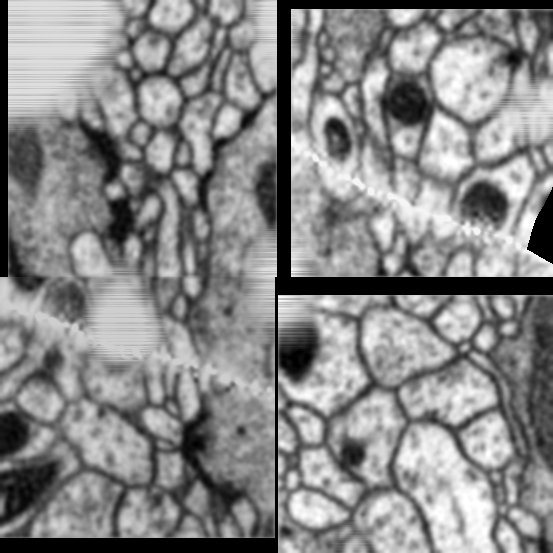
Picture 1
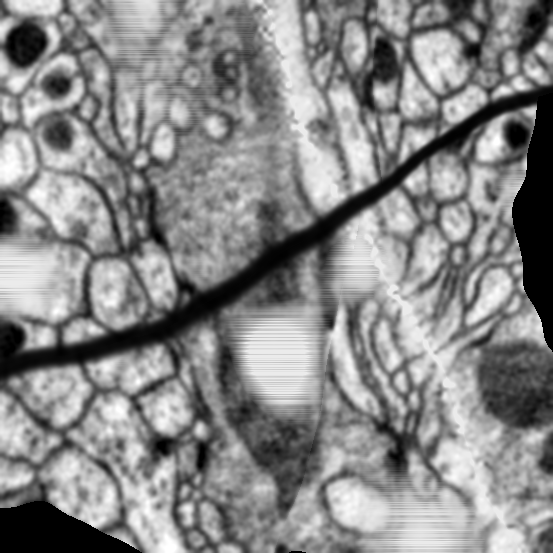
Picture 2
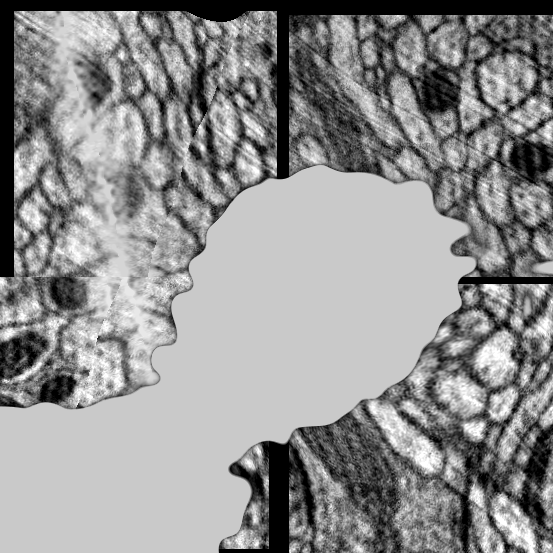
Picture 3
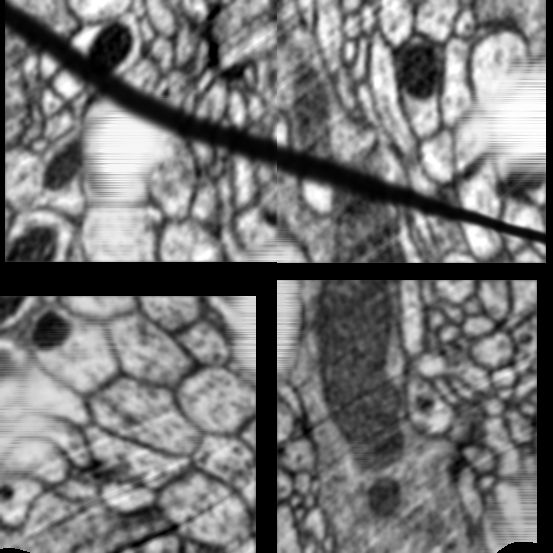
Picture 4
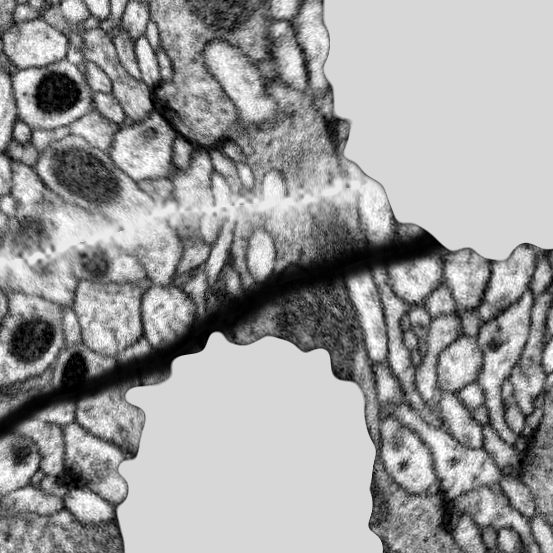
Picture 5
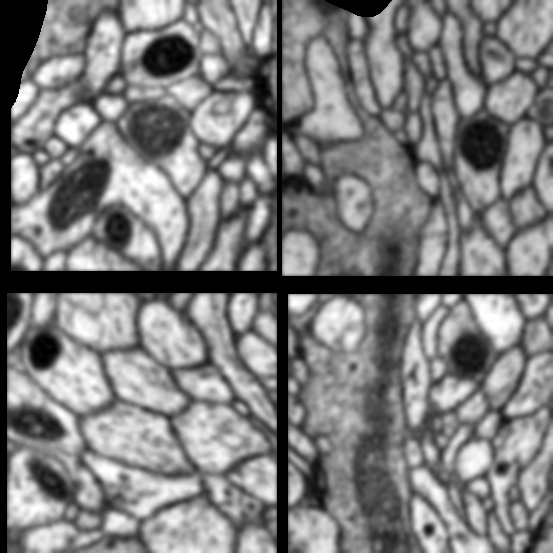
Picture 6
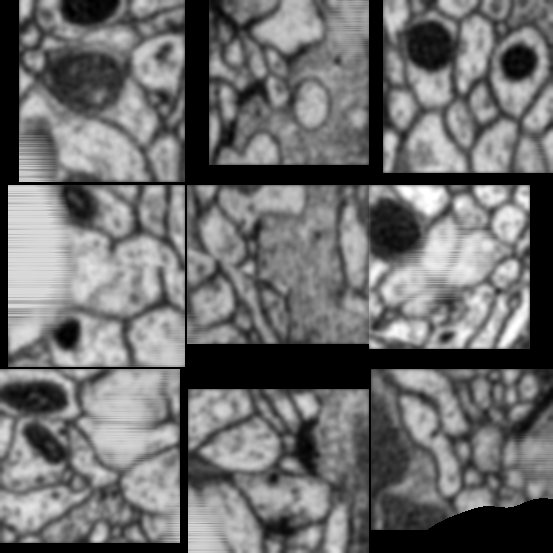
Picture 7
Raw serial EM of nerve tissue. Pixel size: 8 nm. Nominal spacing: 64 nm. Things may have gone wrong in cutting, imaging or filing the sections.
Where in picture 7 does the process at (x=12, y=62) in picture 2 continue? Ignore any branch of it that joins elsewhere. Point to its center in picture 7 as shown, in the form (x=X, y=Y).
(x=68, y=11)

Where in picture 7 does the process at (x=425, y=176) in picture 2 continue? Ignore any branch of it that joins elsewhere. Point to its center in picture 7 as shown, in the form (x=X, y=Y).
(x=491, y=159)

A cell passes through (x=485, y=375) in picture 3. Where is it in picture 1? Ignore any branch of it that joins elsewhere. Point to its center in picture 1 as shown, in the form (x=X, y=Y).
(x=160, y=98)

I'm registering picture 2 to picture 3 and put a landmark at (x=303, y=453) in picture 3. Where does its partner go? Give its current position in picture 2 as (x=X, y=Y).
(x=209, y=410)

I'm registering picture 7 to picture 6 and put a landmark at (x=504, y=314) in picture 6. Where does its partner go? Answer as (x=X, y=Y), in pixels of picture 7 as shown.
(x=427, y=192)

